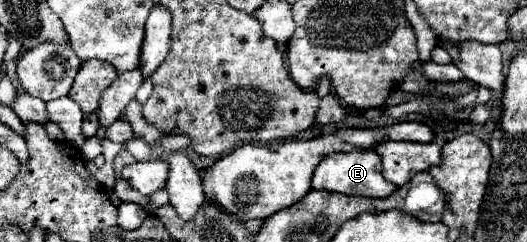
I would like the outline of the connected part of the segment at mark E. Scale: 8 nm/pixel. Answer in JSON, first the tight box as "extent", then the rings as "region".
{"extent":[311,150,397,198],"region":[[[375,150],[335,152],[325,156],[317,166],[311,184],[315,190],[329,190],[329,192],[341,192],[349,196],[367,196],[367,198],[389,198],[397,190],[393,182],[387,182],[381,176],[381,158]]]}

